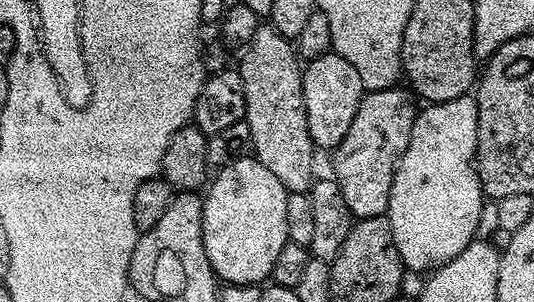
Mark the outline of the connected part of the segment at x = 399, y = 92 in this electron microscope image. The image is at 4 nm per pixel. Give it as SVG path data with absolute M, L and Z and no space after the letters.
M400 88L365 92L358 107L358 115L354 115L350 131L346 131L346 139L342 139L342 143L338 143L331 154L332 169L336 172L333 173L334 180L353 218L383 217L388 212L396 164L410 143L410 131L414 131L418 112L417 98L407 88Z

